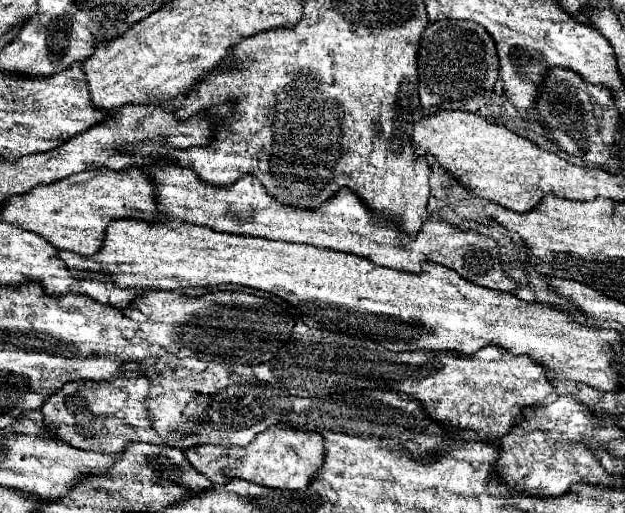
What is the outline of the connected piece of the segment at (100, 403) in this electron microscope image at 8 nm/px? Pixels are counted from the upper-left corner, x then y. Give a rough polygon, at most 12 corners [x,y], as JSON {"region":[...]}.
{"region":[[145,377],[73,381],[45,417],[57,439],[119,455],[163,443]]}

